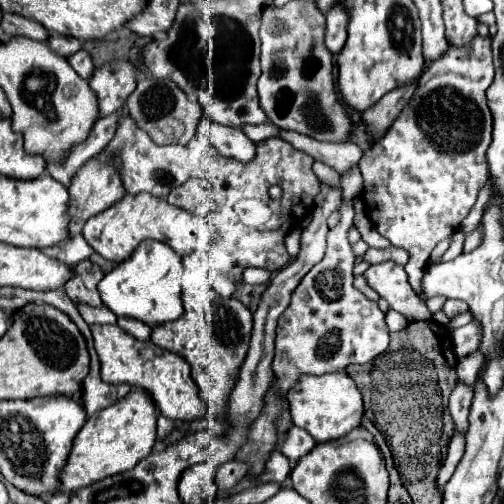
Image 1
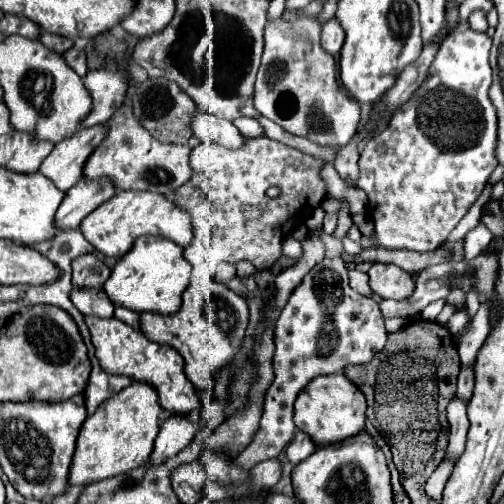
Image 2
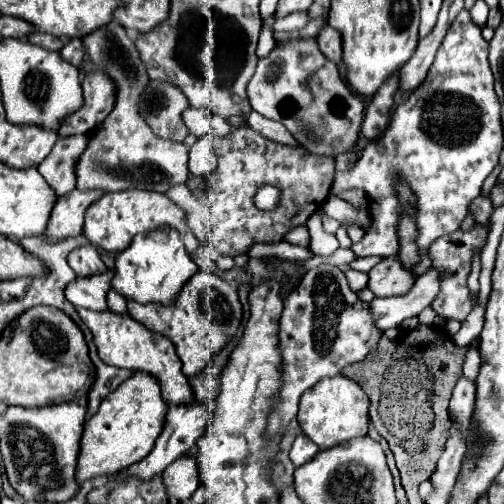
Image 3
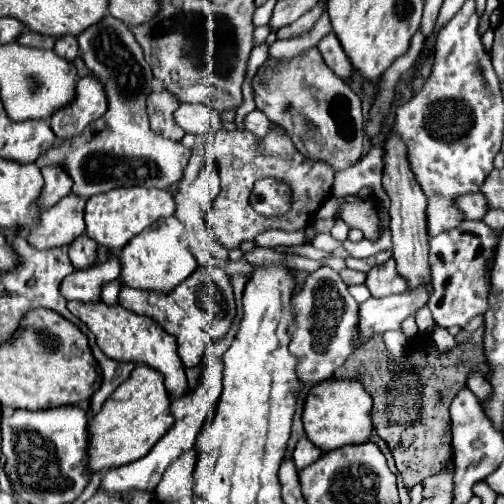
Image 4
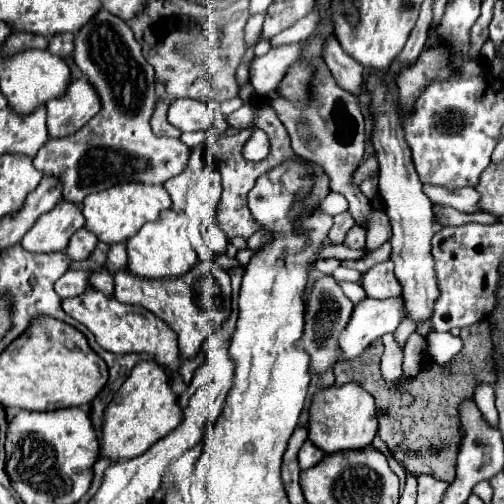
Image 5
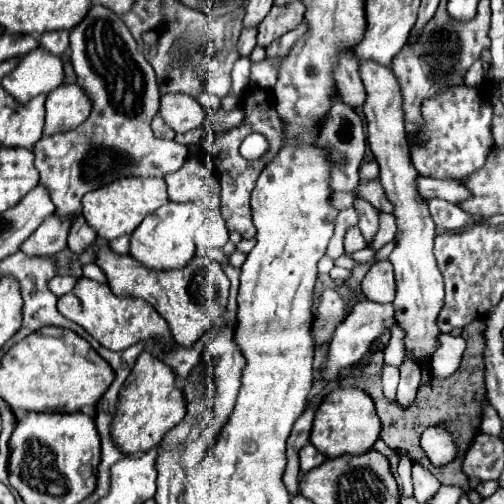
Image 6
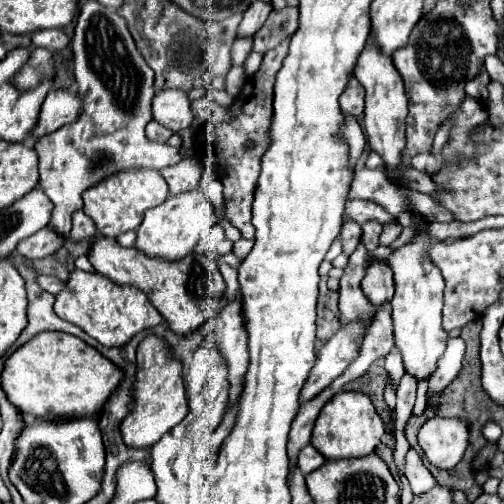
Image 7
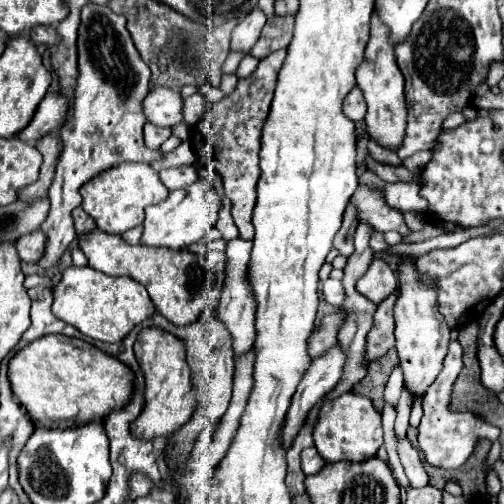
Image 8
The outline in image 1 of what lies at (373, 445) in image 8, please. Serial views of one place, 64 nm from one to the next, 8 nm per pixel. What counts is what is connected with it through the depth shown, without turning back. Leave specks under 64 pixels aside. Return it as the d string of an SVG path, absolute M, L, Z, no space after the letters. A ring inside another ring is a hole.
M342 370L320 376L300 376L296 388L288 392L288 404L292 422L310 432L316 442L328 442L348 434L352 428L360 426L362 418L362 396L354 380Z

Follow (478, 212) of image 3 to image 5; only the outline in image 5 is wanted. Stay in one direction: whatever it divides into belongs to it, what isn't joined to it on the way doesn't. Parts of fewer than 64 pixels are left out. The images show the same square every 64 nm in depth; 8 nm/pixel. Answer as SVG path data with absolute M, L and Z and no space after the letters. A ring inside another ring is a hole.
M424 186L426 196L430 196L432 202L436 204L444 204L450 208L456 208L460 212L466 214L474 214L480 212L478 202L480 202L480 194L474 188L462 188L462 190L444 190L444 188L436 188L436 186Z

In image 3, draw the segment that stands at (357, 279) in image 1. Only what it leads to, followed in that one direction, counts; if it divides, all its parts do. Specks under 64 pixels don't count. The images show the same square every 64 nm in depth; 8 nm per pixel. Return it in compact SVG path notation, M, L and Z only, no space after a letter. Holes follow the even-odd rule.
M350 269L345 272L348 284L353 291L360 291L367 287L368 274Z

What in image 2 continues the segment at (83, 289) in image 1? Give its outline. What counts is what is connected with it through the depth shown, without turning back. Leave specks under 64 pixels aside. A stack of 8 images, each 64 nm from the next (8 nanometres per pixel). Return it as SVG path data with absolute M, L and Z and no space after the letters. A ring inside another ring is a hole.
M84 254L72 262L72 286L74 288L100 290L108 276L110 276L110 270L106 268L106 264L96 260L92 254Z

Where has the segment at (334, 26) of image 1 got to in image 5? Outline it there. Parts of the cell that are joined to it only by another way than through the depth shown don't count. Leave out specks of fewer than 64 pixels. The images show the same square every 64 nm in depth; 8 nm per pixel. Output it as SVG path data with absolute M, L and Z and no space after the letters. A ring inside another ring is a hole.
M330 36L326 42L324 42L324 50L322 50L322 56L324 56L324 62L326 66L330 68L334 80L346 88L348 92L354 92L358 94L360 92L360 84L362 84L362 66L352 60L340 46L340 42Z

